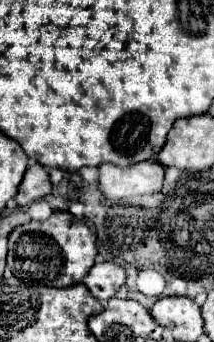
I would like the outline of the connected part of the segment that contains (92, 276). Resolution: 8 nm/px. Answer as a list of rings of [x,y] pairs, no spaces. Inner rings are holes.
[[[111,261],[99,263],[93,265],[93,269],[87,273],[87,279],[83,279],[83,283],[93,293],[93,297],[97,297],[105,305],[125,283],[125,269]]]

